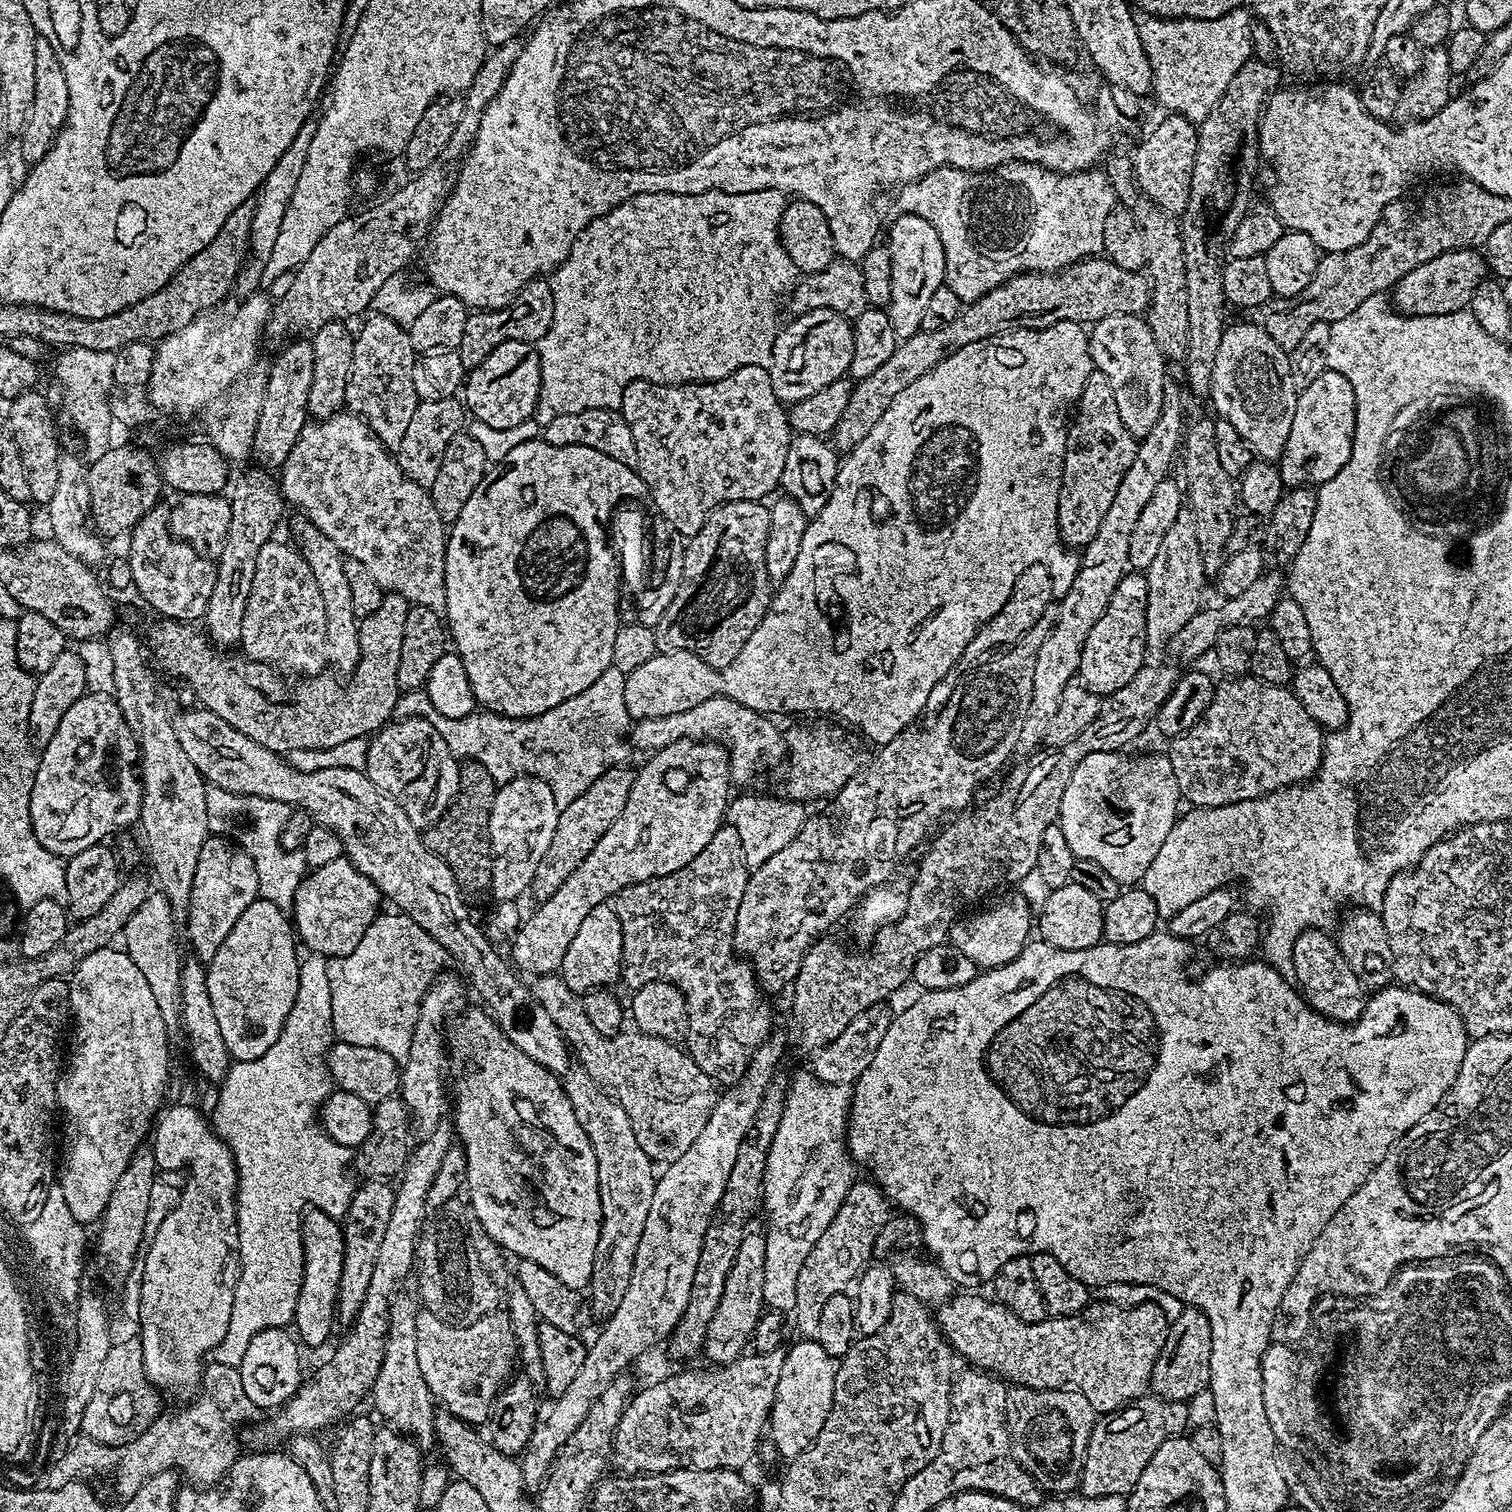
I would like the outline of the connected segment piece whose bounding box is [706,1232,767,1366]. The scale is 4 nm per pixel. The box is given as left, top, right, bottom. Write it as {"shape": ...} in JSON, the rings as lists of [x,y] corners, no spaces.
{"shape":[[[749,1232],[738,1251],[737,1264],[727,1277],[723,1296],[710,1328],[709,1350],[706,1354],[715,1365],[723,1366],[740,1358],[755,1335],[758,1322],[764,1313],[764,1304],[766,1306],[764,1280],[766,1242],[767,1237],[763,1233]]]}

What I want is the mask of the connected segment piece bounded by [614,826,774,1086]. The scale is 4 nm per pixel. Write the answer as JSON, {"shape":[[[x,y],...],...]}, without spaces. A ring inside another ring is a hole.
{"shape":[[[722,826],[716,831],[714,838],[710,838],[706,850],[702,850],[702,854],[698,854],[698,858],[694,858],[685,868],[678,870],[674,874],[656,876],[652,880],[623,888],[614,900],[616,913],[622,922],[622,942],[624,943],[624,954],[622,957],[623,983],[628,983],[629,989],[635,990],[655,980],[668,980],[684,993],[684,997],[688,1000],[689,1018],[694,1022],[694,1052],[691,1056],[694,1058],[694,1062],[698,1062],[698,1066],[702,1070],[706,1070],[708,1076],[711,1076],[713,1080],[724,1086],[731,1086],[739,1082],[740,1077],[747,1069],[753,1051],[768,1039],[774,1028],[772,1027],[772,1012],[770,1009],[764,1008],[763,998],[765,999],[765,997],[762,995],[762,989],[757,981],[756,974],[752,971],[752,965],[747,960],[741,958],[736,950],[738,906],[742,902],[742,894],[748,885],[749,875],[750,869],[744,863],[742,838],[738,838],[738,830],[734,830],[730,826]]]}

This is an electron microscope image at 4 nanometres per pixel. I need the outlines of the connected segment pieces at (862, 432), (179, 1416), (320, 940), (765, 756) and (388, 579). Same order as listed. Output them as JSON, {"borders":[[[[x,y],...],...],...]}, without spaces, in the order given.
{"borders":[[[[1104,256],[1079,260],[1057,274],[1039,272],[1012,276],[1006,283],[963,307],[958,318],[948,326],[930,332],[919,331],[899,341],[886,362],[871,376],[853,385],[848,406],[832,433],[833,445],[844,454],[855,449],[902,390],[930,372],[938,362],[973,342],[1018,328],[1042,329],[1059,321],[1093,324],[1110,316],[1141,315],[1150,303],[1149,279],[1141,271],[1124,270]]],[[[215,1360],[201,1371],[199,1392],[196,1400],[184,1410],[164,1414],[164,1436],[180,1454],[179,1471],[183,1477],[190,1478],[193,1487],[210,1488],[217,1485],[241,1459],[243,1450],[234,1430],[257,1415],[258,1409],[246,1394],[240,1369]]],[[[348,859],[329,862],[321,868],[311,869],[298,886],[290,913],[295,935],[303,947],[304,944],[308,947],[309,953],[325,958],[345,956],[354,950],[354,946],[358,946],[358,942],[362,942],[366,926],[370,926],[370,922],[374,922],[374,918],[381,911],[380,902],[382,903],[382,895],[378,886],[366,878],[365,874],[360,874]]],[[[715,696],[706,702],[698,702],[682,714],[656,716],[653,720],[638,720],[630,728],[630,744],[651,754],[679,740],[715,740],[728,749],[728,771],[733,785],[748,784],[759,772],[772,768],[787,755],[787,741],[783,731],[771,724],[769,717],[742,706],[728,696]]],[[[343,410],[328,420],[308,422],[279,469],[278,485],[285,501],[291,507],[293,504],[301,508],[303,519],[330,538],[347,559],[362,562],[381,590],[400,596],[409,605],[426,606],[439,614],[444,612],[446,525],[438,510],[434,510],[431,491],[404,476],[397,457],[384,447],[359,416]]]]}

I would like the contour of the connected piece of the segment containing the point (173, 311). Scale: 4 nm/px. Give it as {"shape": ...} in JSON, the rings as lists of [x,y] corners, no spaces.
{"shape":[[[242,203],[226,218],[221,230],[211,240],[210,245],[184,263],[174,278],[147,298],[132,304],[118,314],[106,318],[86,319],[67,315],[65,312],[50,311],[47,308],[31,308],[20,305],[18,316],[18,336],[36,337],[46,346],[59,348],[80,348],[99,350],[103,353],[118,352],[130,342],[159,343],[166,337],[184,330],[190,322],[200,315],[211,311],[228,294],[235,285],[236,276],[243,267],[247,257],[250,223],[253,222],[255,203]]]}

